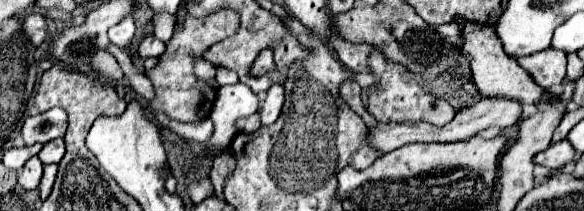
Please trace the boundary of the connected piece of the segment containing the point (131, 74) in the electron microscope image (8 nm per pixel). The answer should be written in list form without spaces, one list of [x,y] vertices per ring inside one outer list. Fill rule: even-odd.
[[[109,45],[109,49],[107,49],[117,61],[119,61],[119,65],[121,65],[121,69],[123,69],[123,73],[125,73],[125,79],[129,81],[129,85],[135,89],[135,93],[137,95],[141,95],[145,101],[151,101],[155,95],[155,91],[153,91],[153,85],[149,83],[149,79],[143,75],[143,73],[139,73],[135,67],[133,67],[133,63],[131,63],[131,57],[125,53],[125,51],[121,51],[119,47],[115,47],[115,45]]]

